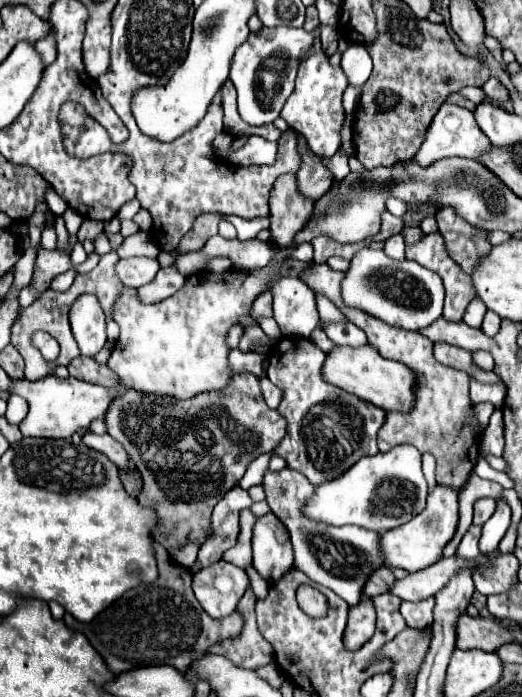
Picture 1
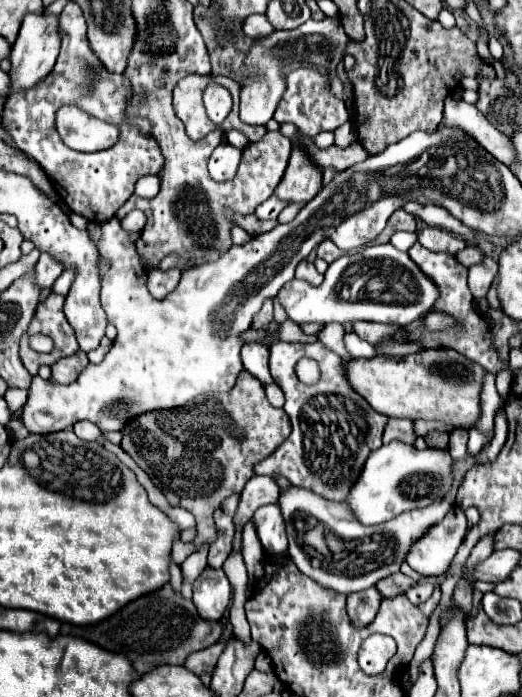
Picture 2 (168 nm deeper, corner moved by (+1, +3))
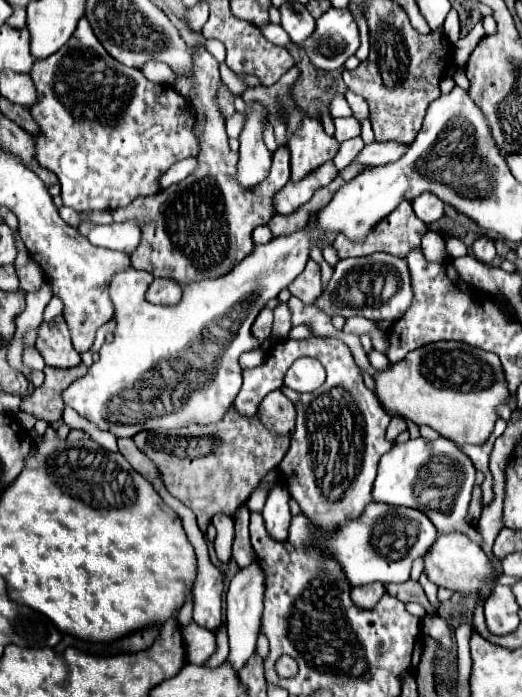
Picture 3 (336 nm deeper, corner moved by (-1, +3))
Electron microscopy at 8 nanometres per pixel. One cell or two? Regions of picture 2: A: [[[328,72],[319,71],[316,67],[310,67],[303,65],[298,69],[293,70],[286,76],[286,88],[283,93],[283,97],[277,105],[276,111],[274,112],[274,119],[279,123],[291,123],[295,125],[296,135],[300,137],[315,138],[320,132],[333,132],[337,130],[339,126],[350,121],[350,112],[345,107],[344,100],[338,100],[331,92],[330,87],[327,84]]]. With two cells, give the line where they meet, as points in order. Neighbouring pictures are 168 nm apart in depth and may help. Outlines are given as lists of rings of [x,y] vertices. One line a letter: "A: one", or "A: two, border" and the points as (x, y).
A: one

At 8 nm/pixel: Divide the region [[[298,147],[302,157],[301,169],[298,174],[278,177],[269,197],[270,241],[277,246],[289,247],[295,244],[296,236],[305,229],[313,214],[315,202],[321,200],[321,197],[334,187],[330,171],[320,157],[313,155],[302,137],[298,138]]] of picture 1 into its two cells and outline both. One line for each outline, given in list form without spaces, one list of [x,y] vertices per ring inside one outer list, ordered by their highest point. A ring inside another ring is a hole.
[[[302,137],[298,138],[298,147],[302,164],[298,174],[294,175],[296,192],[305,200],[319,201],[331,187],[334,187],[333,177],[322,159],[313,155]]]
[[[294,175],[278,177],[269,197],[270,241],[277,246],[289,247],[294,245],[296,236],[302,232],[302,229],[305,229],[314,208],[315,202],[305,200],[303,196],[299,196],[299,193],[296,192]]]

